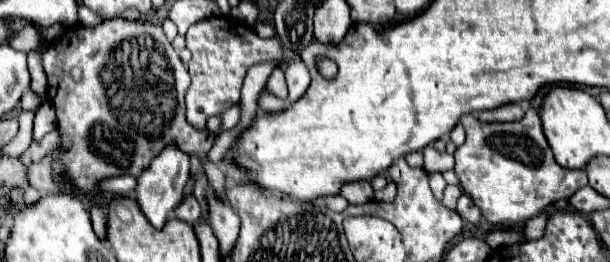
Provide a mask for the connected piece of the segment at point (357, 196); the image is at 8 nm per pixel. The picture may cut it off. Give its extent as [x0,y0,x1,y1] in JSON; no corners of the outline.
[342,182,374,204]

